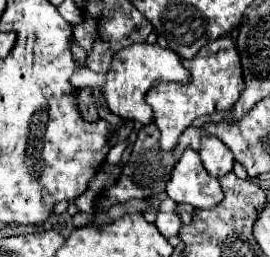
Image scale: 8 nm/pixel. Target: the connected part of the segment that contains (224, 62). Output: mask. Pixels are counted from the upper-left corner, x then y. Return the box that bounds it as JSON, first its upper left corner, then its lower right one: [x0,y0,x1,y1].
[146,37,244,151]

